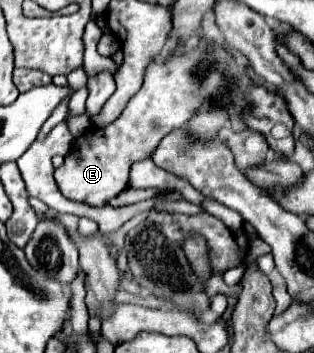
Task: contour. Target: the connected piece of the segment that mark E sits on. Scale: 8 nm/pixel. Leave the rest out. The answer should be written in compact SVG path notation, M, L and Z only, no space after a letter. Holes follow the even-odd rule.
M200 38L198 44L188 50L178 44L178 54L170 54L164 62L150 62L146 66L142 88L130 98L128 106L116 122L106 128L90 126L84 136L80 136L66 156L64 164L54 170L60 192L76 202L86 202L90 206L104 206L106 200L118 196L128 188L128 170L136 160L150 158L152 150L160 140L174 128L184 126L202 106L226 106L230 116L240 116L248 130L260 132L272 150L288 156L294 152L294 120L286 110L286 100L278 94L266 90L266 86L250 84L246 76L246 66L238 58L218 46L218 54L212 52L212 42ZM238 86L238 88L224 88Z

